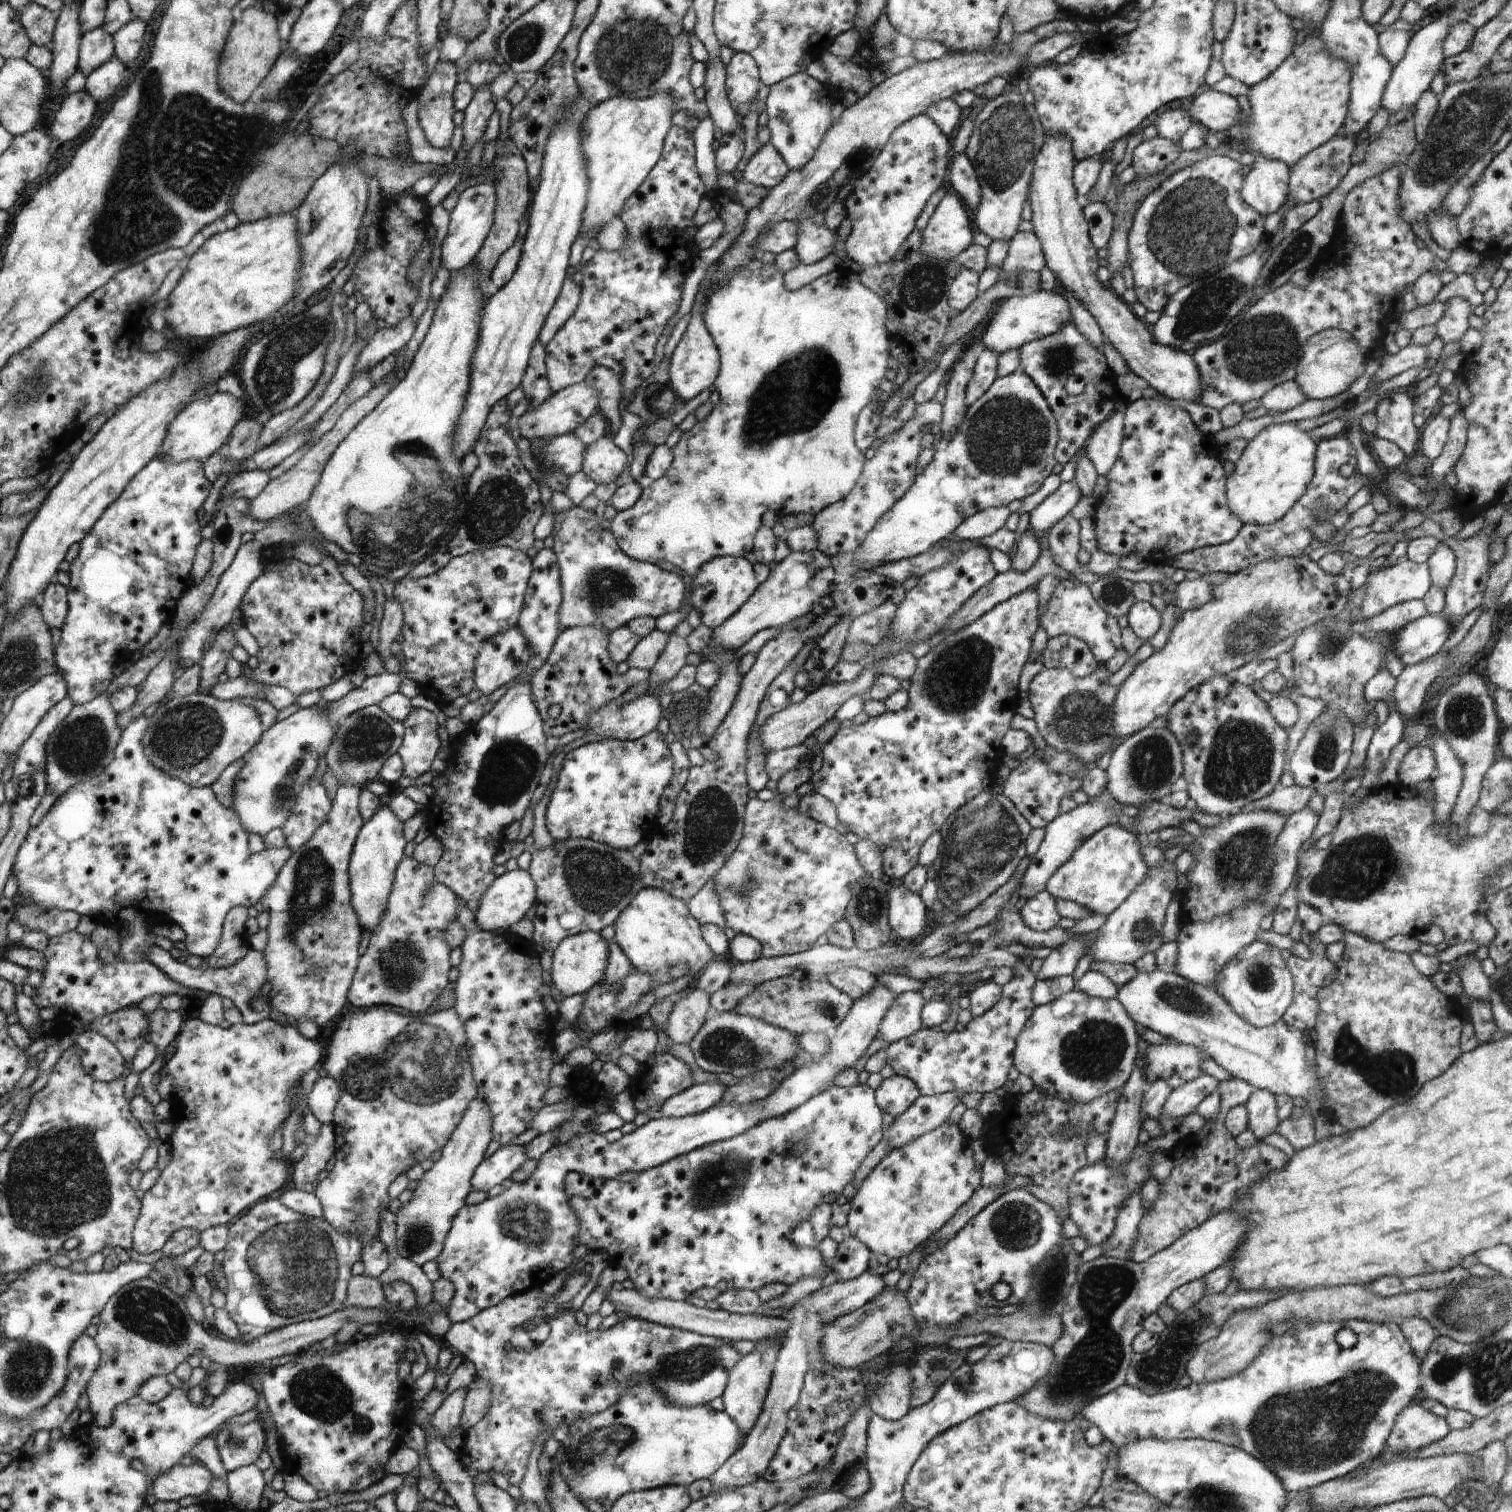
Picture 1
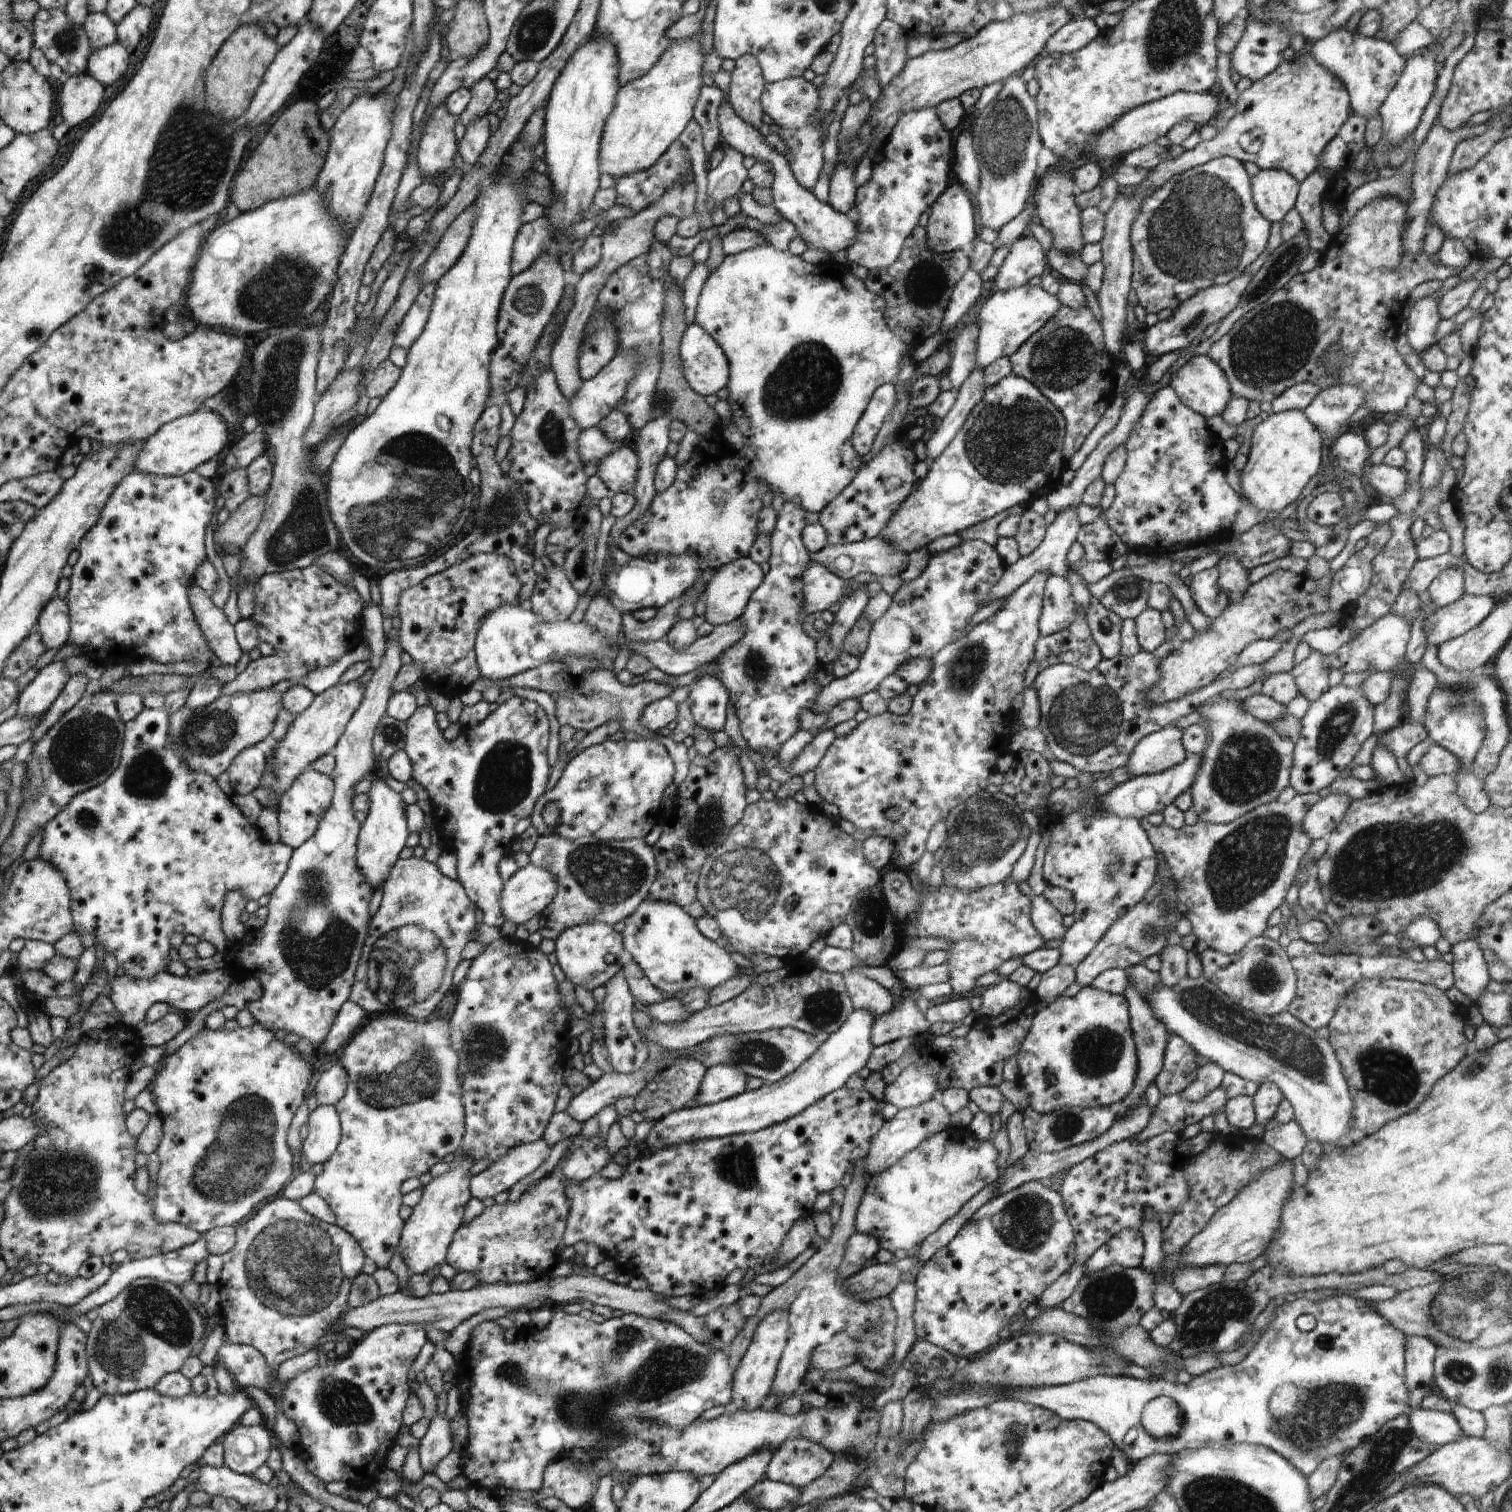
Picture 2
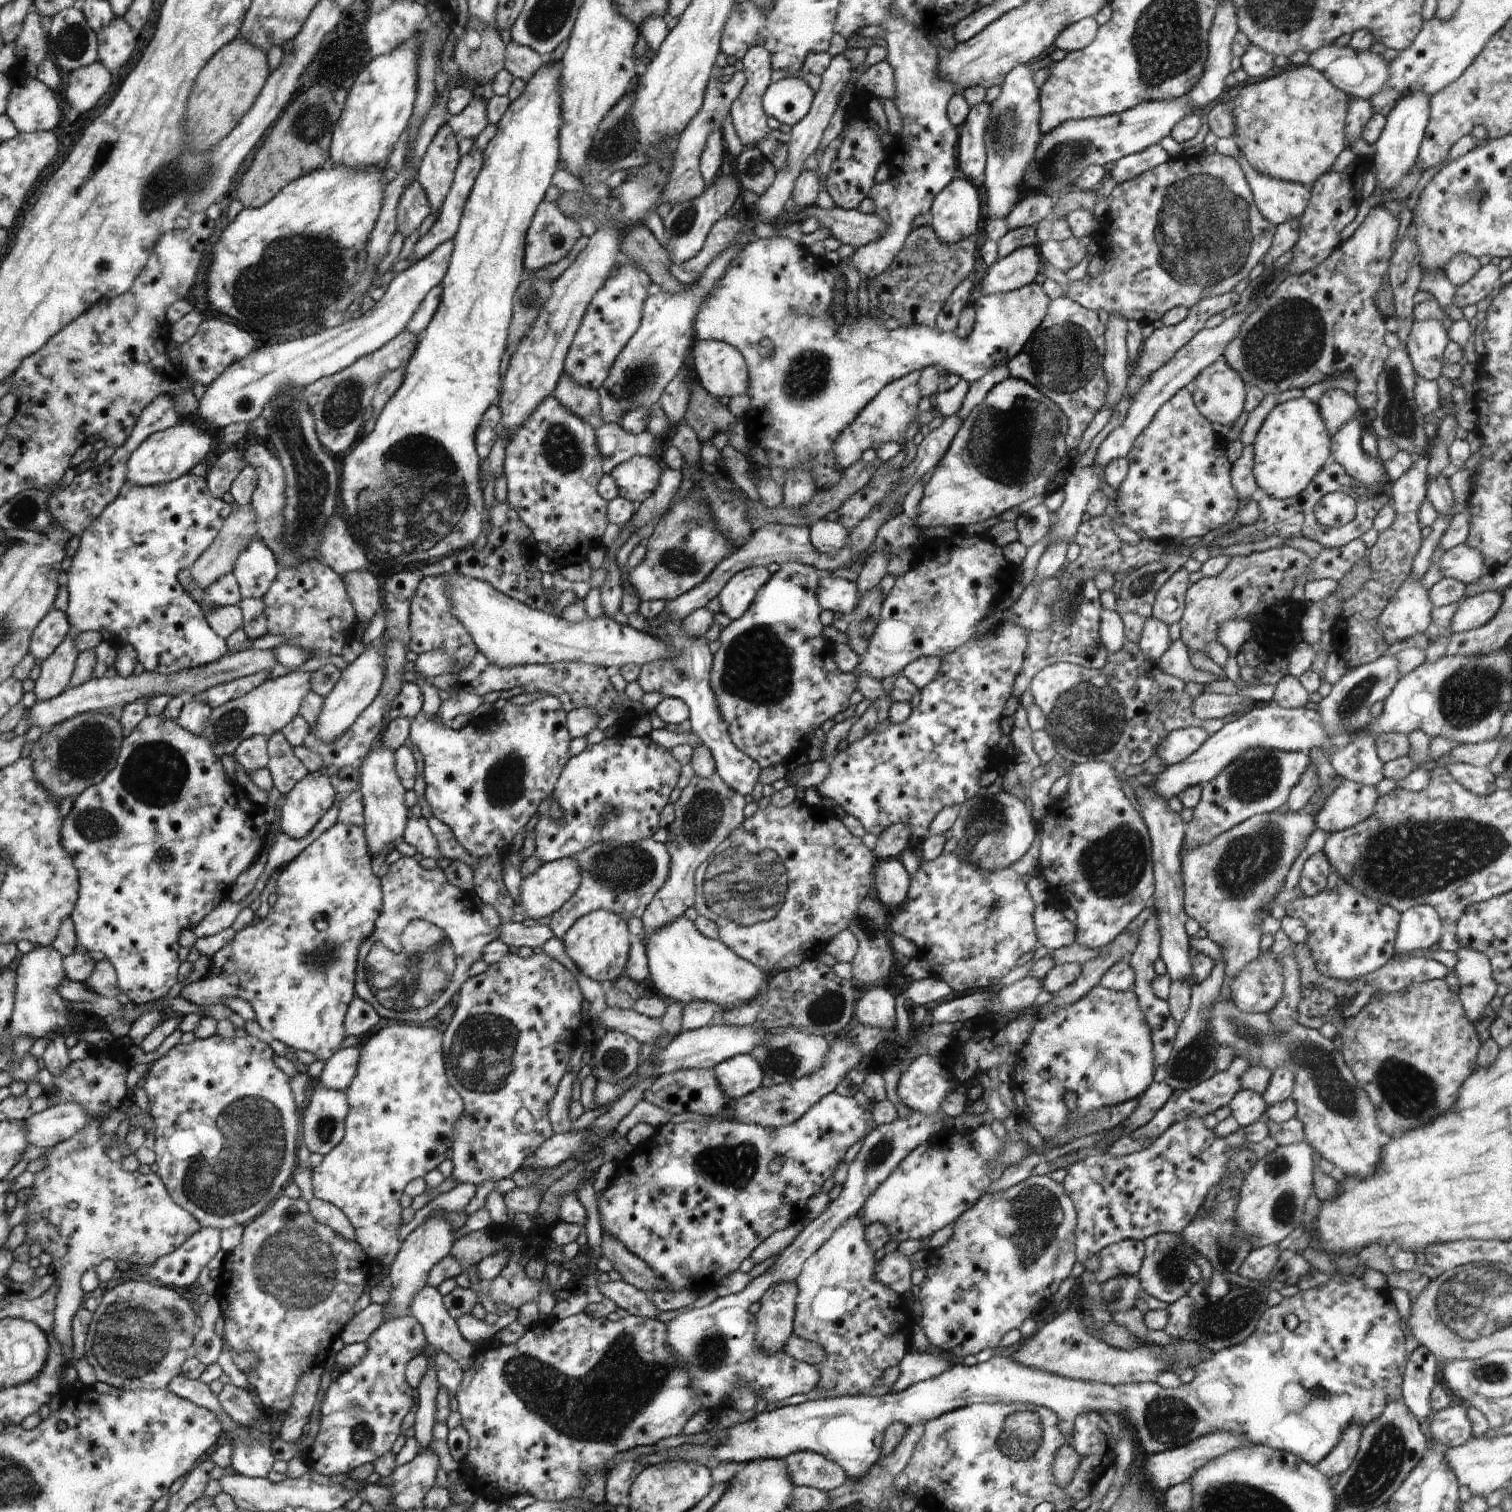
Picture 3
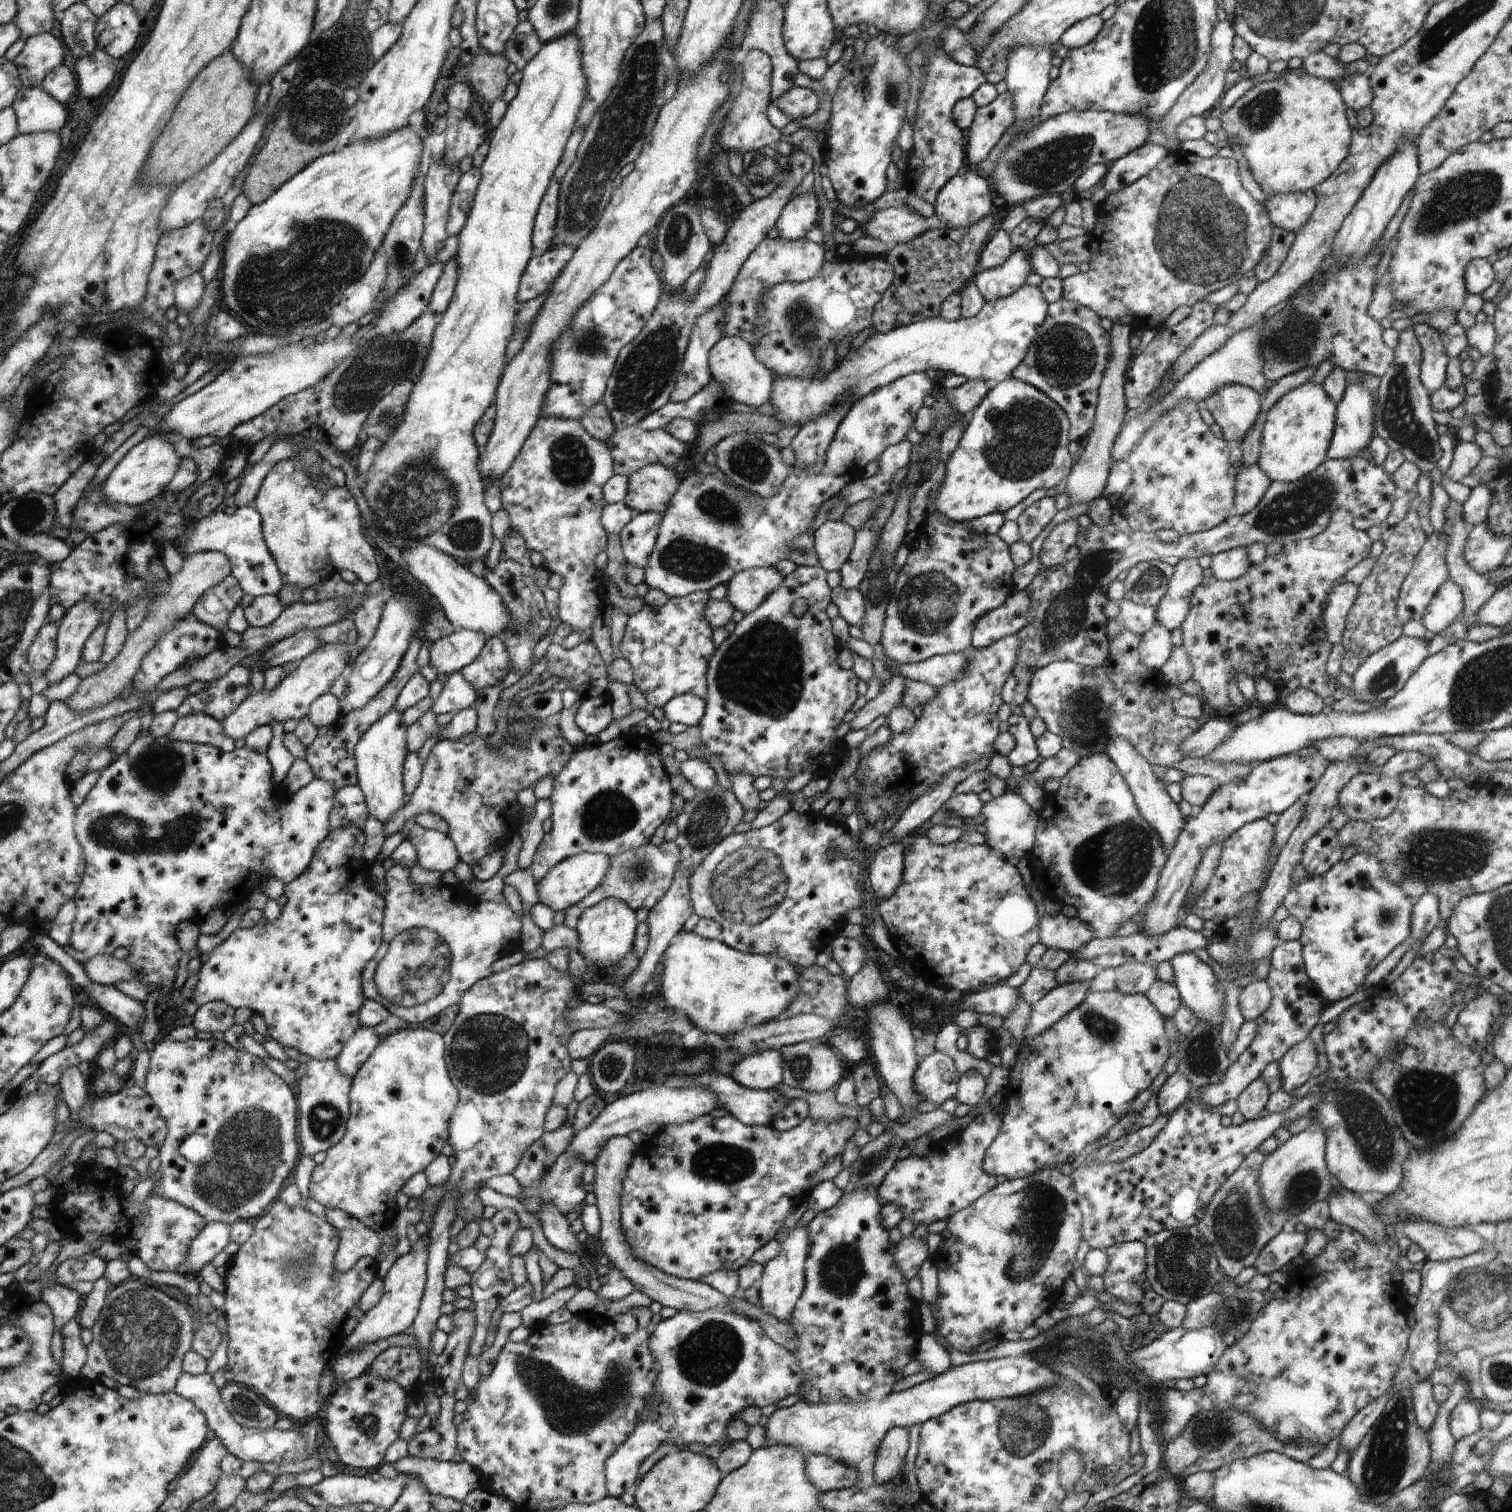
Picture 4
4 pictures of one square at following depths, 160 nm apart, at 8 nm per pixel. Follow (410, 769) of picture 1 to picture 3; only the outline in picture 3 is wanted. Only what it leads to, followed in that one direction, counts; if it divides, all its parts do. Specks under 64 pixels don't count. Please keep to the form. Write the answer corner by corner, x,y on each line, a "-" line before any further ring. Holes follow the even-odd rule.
551,695
536,698
534,702
521,706
502,703
491,713
490,722
484,726
468,723
460,730
454,730
449,724
442,726
420,712
412,719
408,743
414,744
424,756
426,790
423,797
428,802
432,815
452,830
454,838
464,850
474,858
480,858
480,868
474,871
477,877
474,893
478,896
479,903
492,906
498,912
501,923
506,924
522,912
504,883
504,860
511,852
514,836
536,814
540,800
551,797
558,785
560,772
567,766
568,713
563,708
563,703

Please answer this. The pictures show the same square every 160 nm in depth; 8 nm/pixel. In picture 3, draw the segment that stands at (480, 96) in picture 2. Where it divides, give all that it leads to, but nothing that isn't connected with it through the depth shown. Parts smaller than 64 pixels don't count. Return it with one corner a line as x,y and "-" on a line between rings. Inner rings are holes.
475,98
474,102
466,106
458,115
451,115
446,124
450,126
456,138
468,138
476,141
479,134
488,126
487,104
484,98

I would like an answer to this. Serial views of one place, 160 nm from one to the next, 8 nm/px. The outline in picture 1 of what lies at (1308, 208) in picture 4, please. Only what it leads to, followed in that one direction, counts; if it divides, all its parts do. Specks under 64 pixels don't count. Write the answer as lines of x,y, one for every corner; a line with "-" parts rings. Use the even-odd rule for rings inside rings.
1255,155
1250,172
1244,176
1240,196
1257,214
1266,218
1286,204
1290,169
1284,162

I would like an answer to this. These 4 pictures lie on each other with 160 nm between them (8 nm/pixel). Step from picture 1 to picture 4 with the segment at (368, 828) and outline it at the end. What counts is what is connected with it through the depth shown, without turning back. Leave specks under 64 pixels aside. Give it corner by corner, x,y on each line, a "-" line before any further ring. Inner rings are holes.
392,709
368,727
362,738
355,744
355,765
357,785
362,789
370,815
382,824
404,808
402,788
402,764
406,764
407,727
403,725
402,713

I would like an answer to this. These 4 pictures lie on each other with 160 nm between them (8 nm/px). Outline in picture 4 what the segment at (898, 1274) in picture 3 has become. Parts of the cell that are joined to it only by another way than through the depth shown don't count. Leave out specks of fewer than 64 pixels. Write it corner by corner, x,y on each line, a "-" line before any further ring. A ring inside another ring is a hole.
913,1234
901,1238
893,1252
896,1268
901,1271
907,1281
917,1276
924,1260
931,1257
924,1239
917,1239

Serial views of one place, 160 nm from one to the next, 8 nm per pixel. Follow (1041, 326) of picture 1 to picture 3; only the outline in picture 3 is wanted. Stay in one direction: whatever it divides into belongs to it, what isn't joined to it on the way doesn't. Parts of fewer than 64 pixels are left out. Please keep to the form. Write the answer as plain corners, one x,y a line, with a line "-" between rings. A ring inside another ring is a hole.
784,236
757,239
742,248
740,256
732,260
730,268
722,274
718,284
714,284
712,294
708,294
704,300
695,324
697,339
732,344
744,356
751,375
747,394
750,410
746,419
750,427
749,440
753,446
760,446
768,452
769,469
790,470
806,454
810,458
808,466
818,490
836,486
842,477
843,472
838,468
832,452
834,442
884,386
930,366
940,366
970,384
976,382
990,370
1007,366
1022,352
1046,317
1051,302
1043,286
1035,282
1004,294
978,294
974,298
975,322
972,332
966,338
960,338
956,332
942,332
924,324
886,330
880,328
880,322
876,322
870,314
864,314
864,322
862,316
850,318
848,322
846,316
840,318
840,314
846,312
836,307
832,300
835,288
835,266
825,258
812,254
802,244
-
766,337
774,346
774,354
769,358
766,358

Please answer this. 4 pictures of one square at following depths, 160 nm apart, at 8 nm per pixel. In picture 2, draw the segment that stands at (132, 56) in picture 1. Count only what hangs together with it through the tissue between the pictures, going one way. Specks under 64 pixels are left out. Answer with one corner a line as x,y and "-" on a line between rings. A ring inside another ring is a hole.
138,4
121,21
118,27
118,41
122,42
128,49
136,48
142,37
150,30
150,22
152,22
152,12
150,7

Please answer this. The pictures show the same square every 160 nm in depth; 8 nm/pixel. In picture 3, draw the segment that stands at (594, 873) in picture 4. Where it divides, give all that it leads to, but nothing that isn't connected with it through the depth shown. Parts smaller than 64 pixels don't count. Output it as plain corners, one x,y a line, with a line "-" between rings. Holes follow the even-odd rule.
567,857
545,863
536,872
526,876
522,880
522,884
520,884
520,902
522,902
520,906
524,910
523,915
525,919
537,921
555,914
556,910
560,910
576,894
582,881
581,866
578,866
576,858

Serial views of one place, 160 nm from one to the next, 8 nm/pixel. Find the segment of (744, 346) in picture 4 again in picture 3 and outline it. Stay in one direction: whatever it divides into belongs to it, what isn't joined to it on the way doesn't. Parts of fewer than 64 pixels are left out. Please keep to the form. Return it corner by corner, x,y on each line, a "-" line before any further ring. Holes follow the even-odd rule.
695,339
690,350
692,370
699,378
701,386
716,399
744,396
750,388
751,375
748,372
748,364
740,350
736,350
732,344
714,340

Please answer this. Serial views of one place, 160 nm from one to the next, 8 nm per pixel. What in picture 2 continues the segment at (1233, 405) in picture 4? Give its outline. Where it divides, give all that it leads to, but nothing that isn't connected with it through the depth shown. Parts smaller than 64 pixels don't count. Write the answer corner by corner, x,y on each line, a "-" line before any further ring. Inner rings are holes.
1207,355
1194,356
1181,361
1166,375
1164,383
1170,384
1176,390
1176,394
1180,396
1180,400
1190,410
1204,418
1222,416
1222,412
1234,398
1232,390
1230,390
1230,382
1224,376
1224,370

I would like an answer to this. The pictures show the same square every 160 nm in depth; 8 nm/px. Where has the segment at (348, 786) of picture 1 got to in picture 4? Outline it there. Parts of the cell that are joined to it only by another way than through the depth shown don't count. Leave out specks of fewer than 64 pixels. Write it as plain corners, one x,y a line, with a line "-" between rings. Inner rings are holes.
350,825
344,828
331,829
329,835
324,838
318,850
315,852
315,857
311,860
309,867
304,870
299,877
294,881
290,881
285,885
284,893
286,895
286,904
281,906
280,916
276,920
267,922
263,927
254,925
249,929
237,928
226,938
226,940
218,945
209,955
208,961
202,965
202,968
197,972
199,975
197,983
191,992
190,1000
197,1005
206,1005
207,1002
222,1001
227,1005
233,1006
235,1009
245,1006
250,1008
254,1013
259,1014
266,1023
269,1036
276,1040
286,1048
294,1048
299,1050
305,1058
323,1060
335,1060
336,1057
346,1048
346,1044
354,1036
356,1029
359,1026
359,1010
366,1001
362,990
361,972
366,966
366,963
374,958
376,951
380,948
383,942
383,924
382,918
386,912
386,899
382,898
374,888
366,886
364,874
358,874
362,870
360,864
362,862
362,847
364,846
365,836
363,829
356,828

